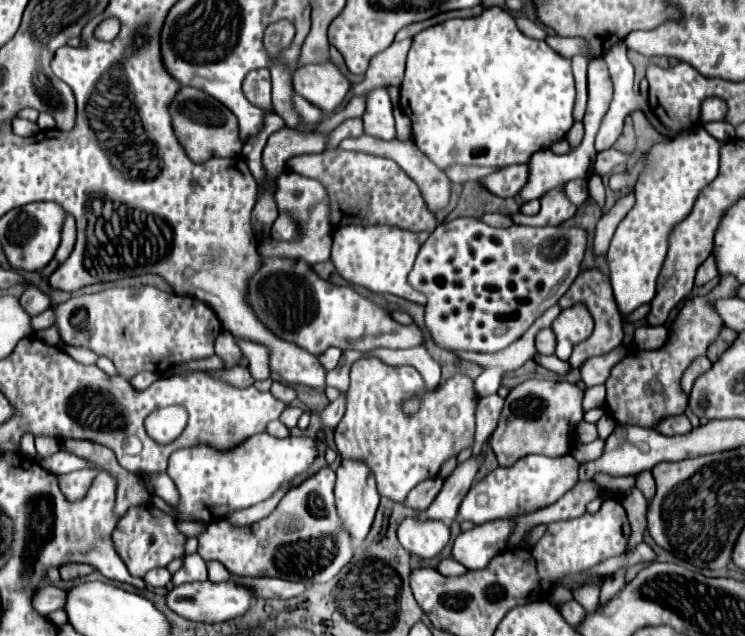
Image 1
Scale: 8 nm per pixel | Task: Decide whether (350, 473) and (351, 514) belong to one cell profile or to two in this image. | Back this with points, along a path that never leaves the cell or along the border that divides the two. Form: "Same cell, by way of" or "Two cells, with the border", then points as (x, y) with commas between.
Same cell, by way of (348, 494)

